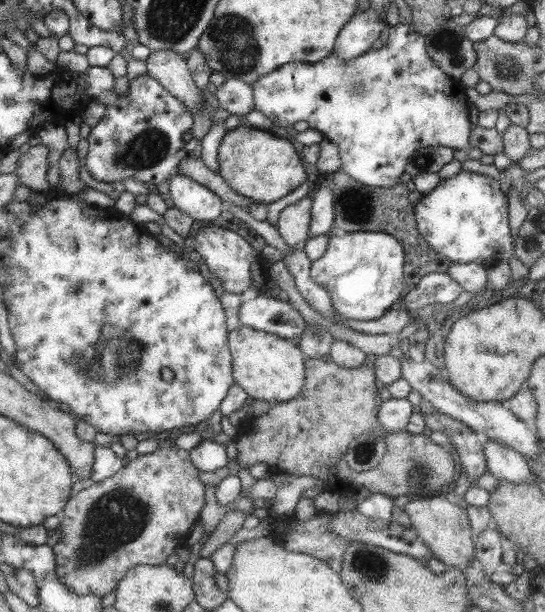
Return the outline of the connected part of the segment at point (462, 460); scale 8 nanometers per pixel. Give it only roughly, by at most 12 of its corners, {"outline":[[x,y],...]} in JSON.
{"outline":[[433,409],[427,428],[440,430],[468,480],[486,471],[473,430]]}

